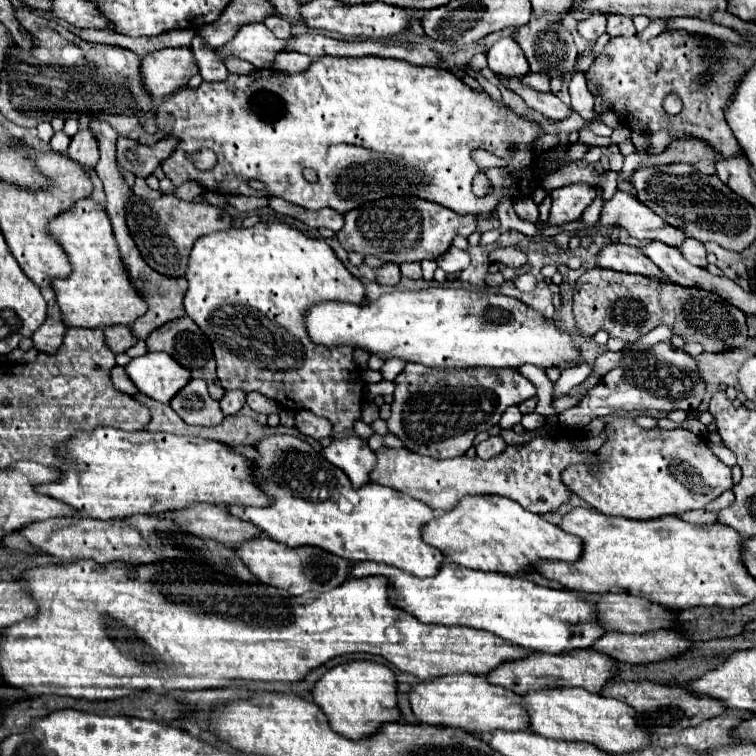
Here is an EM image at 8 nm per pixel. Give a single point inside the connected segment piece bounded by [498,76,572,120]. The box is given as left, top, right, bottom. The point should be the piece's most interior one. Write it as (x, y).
(546, 103)

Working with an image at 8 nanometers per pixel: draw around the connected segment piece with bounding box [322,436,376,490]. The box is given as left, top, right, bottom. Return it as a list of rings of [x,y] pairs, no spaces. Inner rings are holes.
[[[356,436],[336,438],[322,450],[322,456],[346,472],[354,490],[370,482],[370,472],[376,466],[376,454],[368,448],[368,442]]]

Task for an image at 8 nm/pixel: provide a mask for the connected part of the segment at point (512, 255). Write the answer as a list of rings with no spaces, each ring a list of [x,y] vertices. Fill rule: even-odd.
[[[510,246],[510,248],[496,248],[492,254],[490,254],[490,262],[502,262],[504,266],[508,266],[508,268],[520,268],[520,266],[524,266],[526,262],[528,262],[528,258],[526,258],[526,254],[520,250],[520,248],[516,248],[516,246]]]

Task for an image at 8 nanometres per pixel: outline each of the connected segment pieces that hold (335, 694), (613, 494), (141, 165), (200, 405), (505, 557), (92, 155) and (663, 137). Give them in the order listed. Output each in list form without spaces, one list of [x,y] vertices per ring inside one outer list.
[[[354,660],[340,664],[324,674],[314,688],[314,702],[328,716],[330,726],[350,740],[362,740],[376,734],[386,722],[400,722],[398,710],[398,682],[394,672],[378,662]]]
[[[616,418],[608,422],[606,428],[610,436],[598,450],[598,470],[590,472],[586,466],[570,466],[562,474],[564,484],[568,484],[574,494],[606,516],[630,520],[678,516],[704,508],[732,488],[730,466],[720,462],[708,448],[708,442],[690,430],[646,430],[632,418]]]
[[[166,136],[152,146],[132,138],[118,138],[118,164],[138,178],[148,178],[178,146],[178,138]]]
[[[204,380],[188,382],[188,386],[184,386],[176,398],[172,398],[170,406],[186,424],[216,426],[224,420],[220,404],[210,398]]]
[[[468,496],[458,506],[432,522],[428,522],[422,528],[422,538],[426,544],[438,548],[444,552],[446,562],[456,562],[470,570],[484,570],[484,572],[500,572],[508,576],[516,576],[522,572],[528,572],[534,568],[536,562],[542,560],[564,560],[564,562],[576,562],[582,554],[582,540],[578,536],[572,536],[558,526],[546,522],[542,516],[532,514],[524,510],[518,502],[512,502],[508,498],[500,496]]]
[[[80,128],[70,140],[68,156],[86,168],[94,168],[98,162],[98,142],[94,132],[88,128]]]
[[[662,130],[662,132],[656,132],[656,134],[648,136],[648,148],[652,148],[654,154],[660,152],[660,150],[664,150],[668,146],[668,142],[670,142],[668,130]]]

